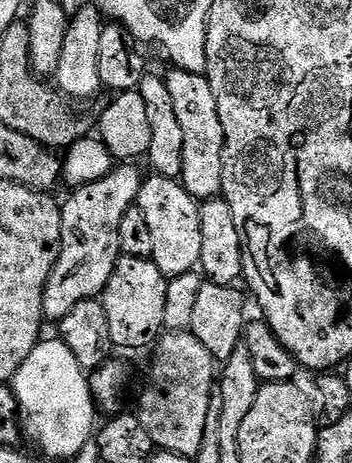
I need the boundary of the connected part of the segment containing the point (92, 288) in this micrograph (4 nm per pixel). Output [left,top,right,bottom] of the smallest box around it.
[43,163,145,323]

